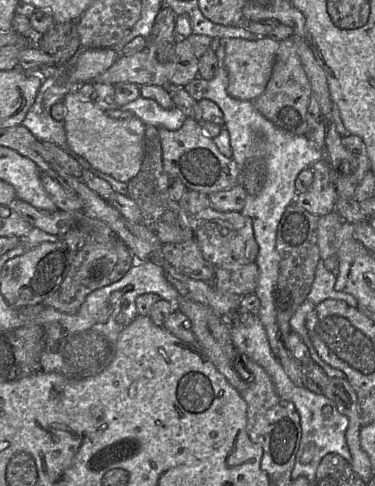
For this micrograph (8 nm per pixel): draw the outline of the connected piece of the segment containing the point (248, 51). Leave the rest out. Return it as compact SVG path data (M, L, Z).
M270 36L258 40L230 38L226 40L225 64L228 71L228 94L238 100L254 101L266 89L276 62L280 42Z

